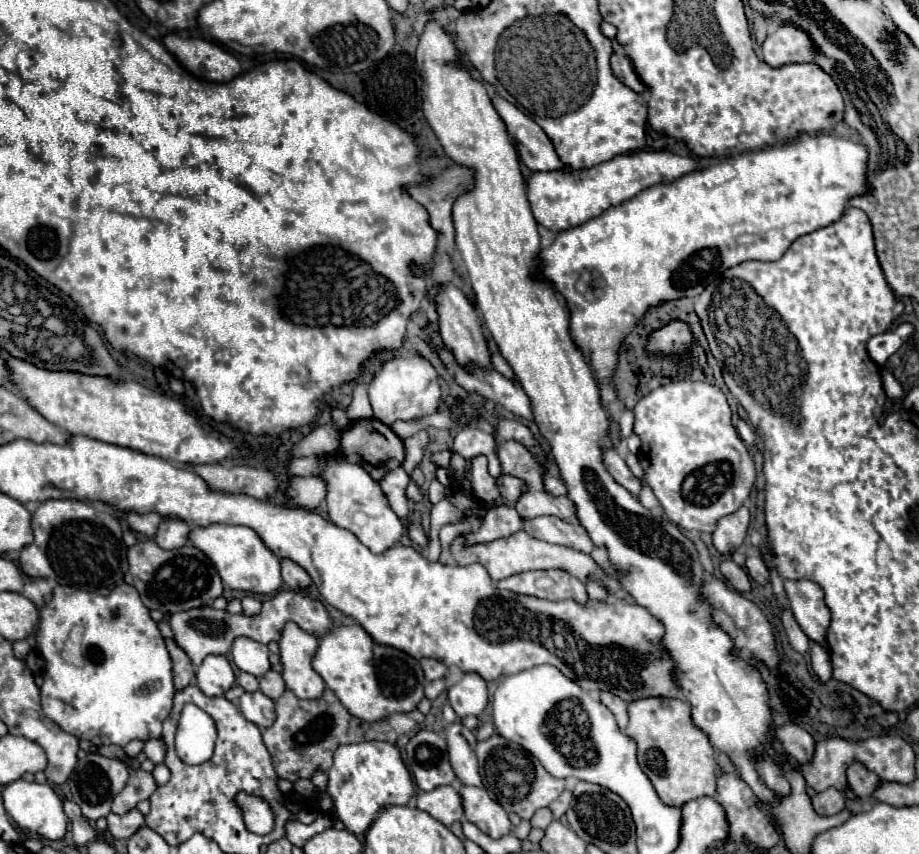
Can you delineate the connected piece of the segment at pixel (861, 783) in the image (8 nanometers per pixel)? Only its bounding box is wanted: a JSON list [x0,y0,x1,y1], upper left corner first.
[847,761,879,799]

